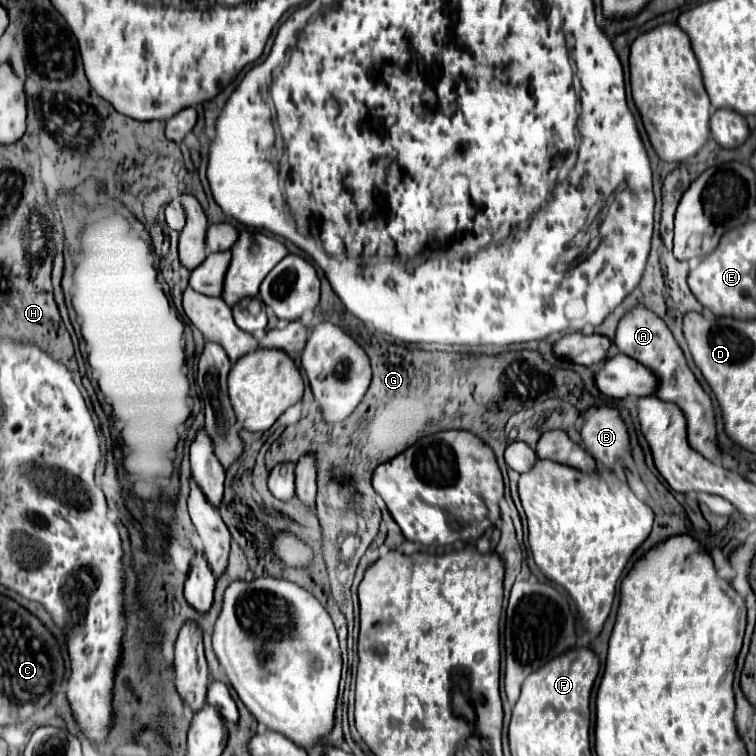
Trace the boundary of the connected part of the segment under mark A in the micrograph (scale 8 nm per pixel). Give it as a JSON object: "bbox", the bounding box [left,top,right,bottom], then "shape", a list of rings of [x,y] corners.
{"bbox":[613,306,719,460],"shape":[[[637,306],[637,310],[631,310],[629,314],[625,314],[621,318],[613,344],[617,346],[617,350],[621,354],[625,354],[629,358],[635,358],[637,362],[641,362],[645,368],[649,368],[655,374],[655,378],[657,378],[655,396],[659,400],[673,402],[681,408],[681,412],[687,418],[687,436],[689,436],[691,448],[695,452],[703,454],[707,460],[715,460],[715,456],[719,454],[719,448],[717,448],[713,406],[709,404],[711,398],[703,392],[697,378],[689,370],[687,360],[685,360],[679,344],[675,342],[673,334],[665,326],[665,322],[657,314],[645,310],[643,306]]]}

